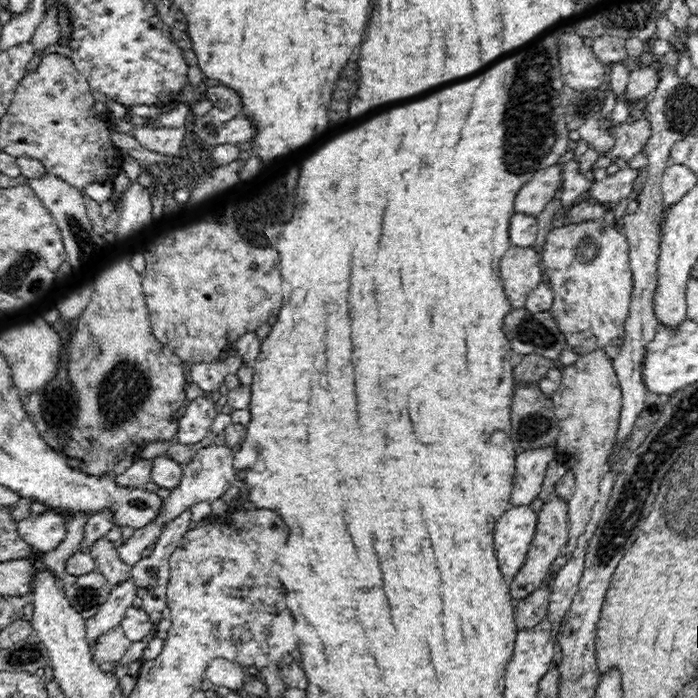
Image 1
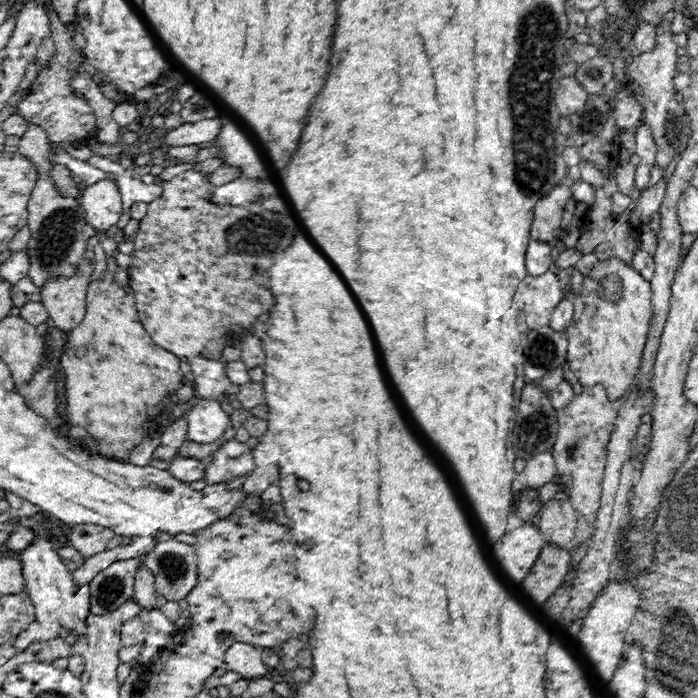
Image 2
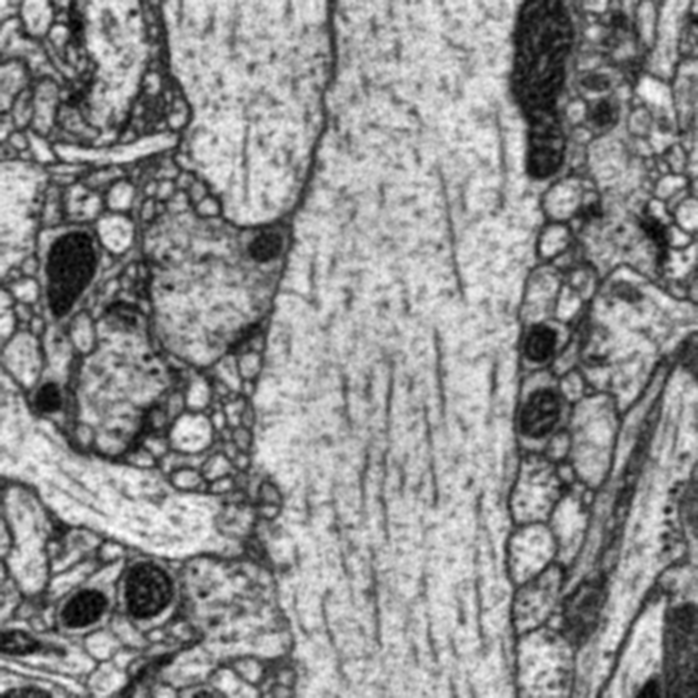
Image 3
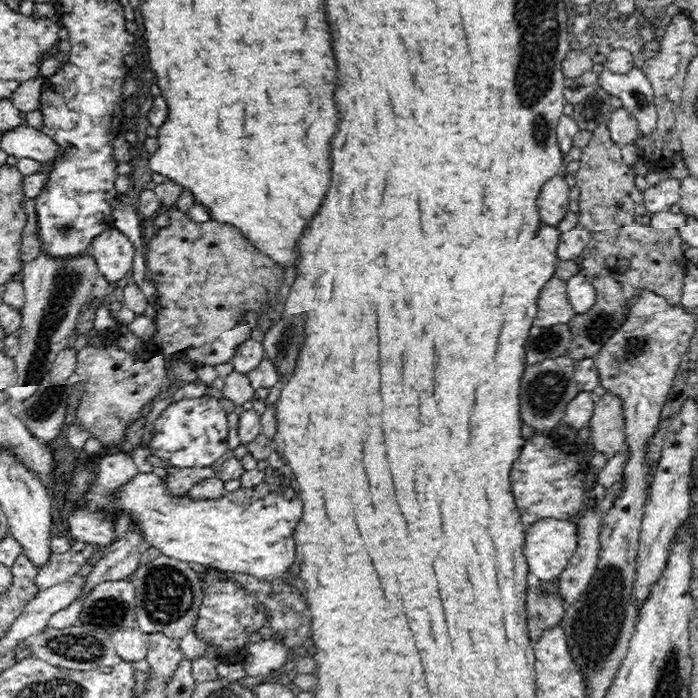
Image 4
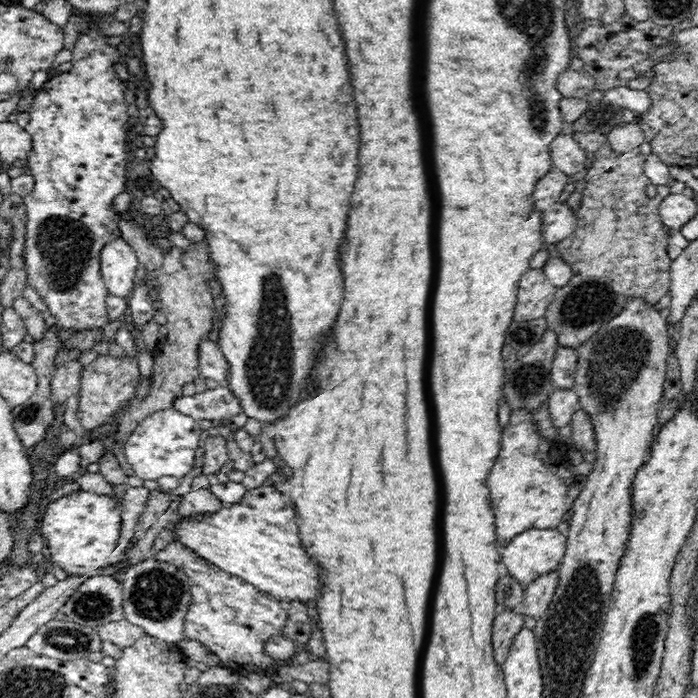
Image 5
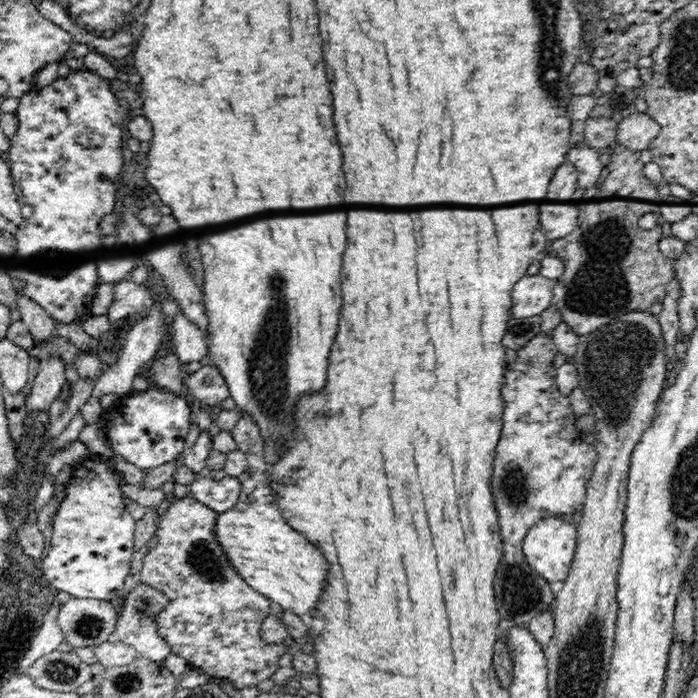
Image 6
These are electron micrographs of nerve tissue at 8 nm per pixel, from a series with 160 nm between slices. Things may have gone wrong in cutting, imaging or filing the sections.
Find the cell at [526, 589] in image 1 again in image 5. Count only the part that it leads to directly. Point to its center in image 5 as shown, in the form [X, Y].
[507, 625]

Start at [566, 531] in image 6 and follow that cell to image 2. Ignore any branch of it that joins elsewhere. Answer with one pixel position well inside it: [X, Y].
[512, 558]

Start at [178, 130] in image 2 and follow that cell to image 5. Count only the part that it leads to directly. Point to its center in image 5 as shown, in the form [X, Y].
[12, 140]

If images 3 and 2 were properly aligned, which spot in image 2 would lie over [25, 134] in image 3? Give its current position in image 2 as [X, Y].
[18, 127]

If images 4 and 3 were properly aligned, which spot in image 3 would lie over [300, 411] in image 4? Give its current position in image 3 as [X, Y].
[279, 413]

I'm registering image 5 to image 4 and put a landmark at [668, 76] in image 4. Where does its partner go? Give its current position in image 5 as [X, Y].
[683, 96]

